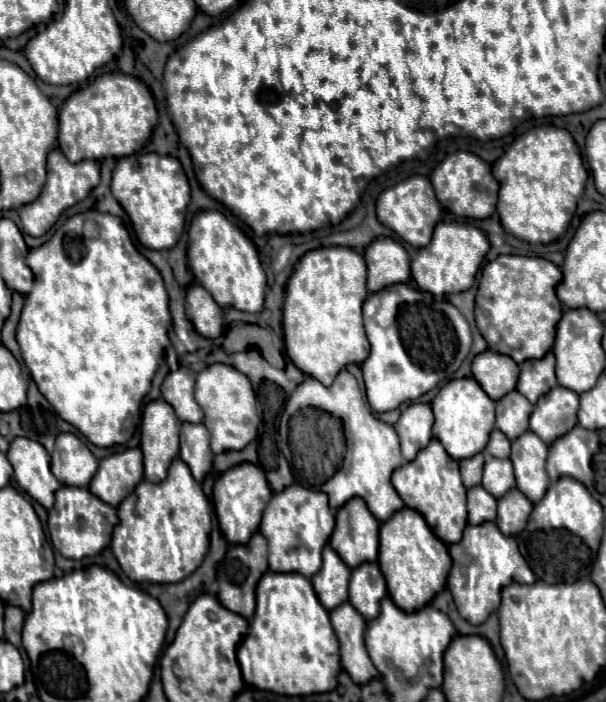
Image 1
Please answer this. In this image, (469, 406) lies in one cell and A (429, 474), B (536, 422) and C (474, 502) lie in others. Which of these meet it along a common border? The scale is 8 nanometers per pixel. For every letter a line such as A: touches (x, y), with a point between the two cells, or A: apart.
A: touches (445, 449)
B: apart
C: apart

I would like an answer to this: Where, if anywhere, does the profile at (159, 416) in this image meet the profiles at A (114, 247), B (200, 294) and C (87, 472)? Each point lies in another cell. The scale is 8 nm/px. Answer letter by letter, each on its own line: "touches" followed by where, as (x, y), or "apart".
A: touches (141, 410)
B: apart
C: apart

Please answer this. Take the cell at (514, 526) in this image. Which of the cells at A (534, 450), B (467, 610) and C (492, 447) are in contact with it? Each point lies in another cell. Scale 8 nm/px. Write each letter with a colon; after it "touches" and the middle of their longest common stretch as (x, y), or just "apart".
A: touches (524, 495)
B: touches (503, 532)
C: apart

